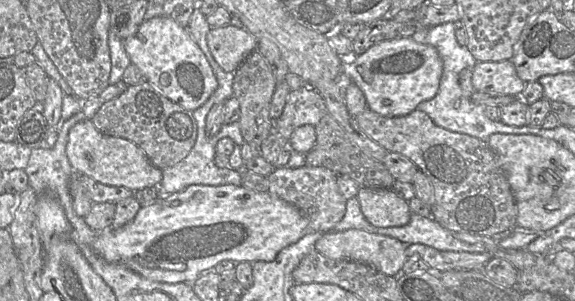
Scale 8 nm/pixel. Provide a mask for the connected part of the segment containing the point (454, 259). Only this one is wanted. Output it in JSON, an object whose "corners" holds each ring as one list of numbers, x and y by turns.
{"corners":[[423,244,407,246,407,258,413,255,418,255,431,269,439,272,477,269,483,267,492,258,489,253,440,251]]}

